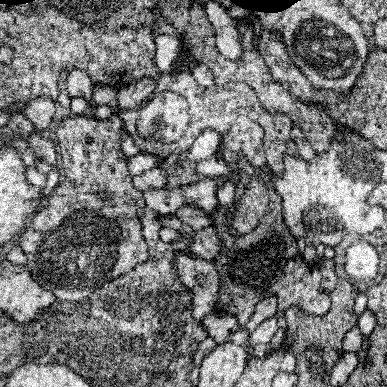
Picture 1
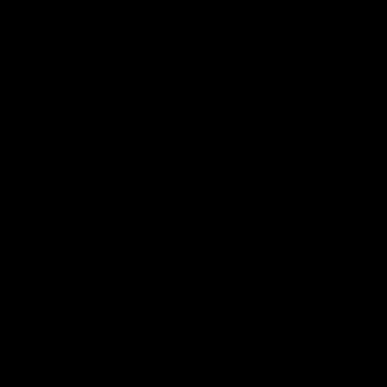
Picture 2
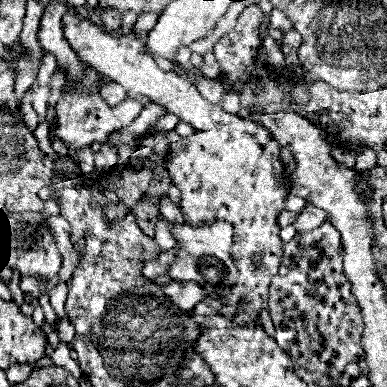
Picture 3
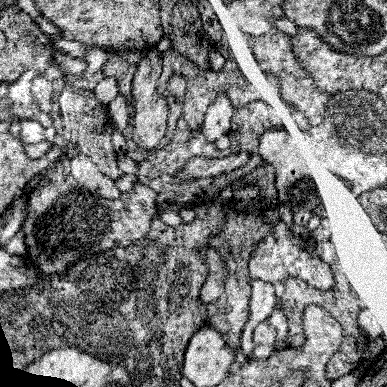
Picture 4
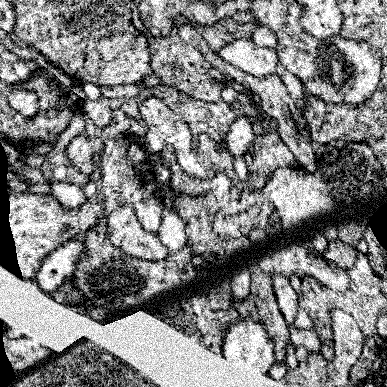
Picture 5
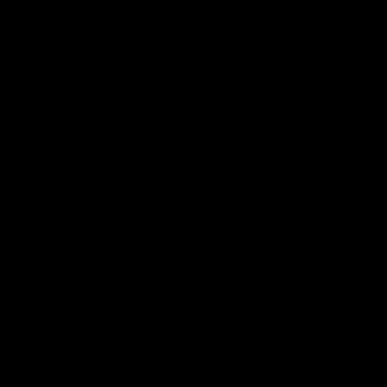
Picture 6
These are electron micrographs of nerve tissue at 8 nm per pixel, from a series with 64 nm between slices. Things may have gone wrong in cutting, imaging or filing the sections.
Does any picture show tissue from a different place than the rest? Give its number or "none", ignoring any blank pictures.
3

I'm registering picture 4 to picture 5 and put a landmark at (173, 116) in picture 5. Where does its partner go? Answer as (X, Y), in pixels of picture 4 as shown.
(159, 98)

